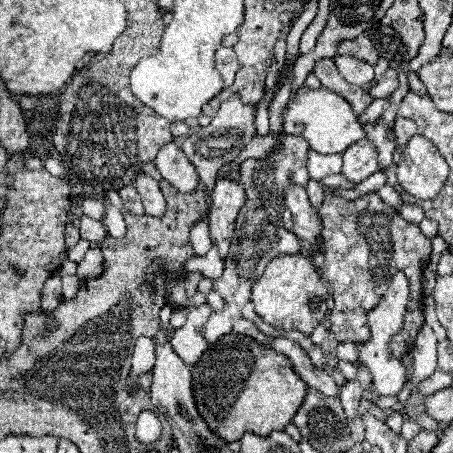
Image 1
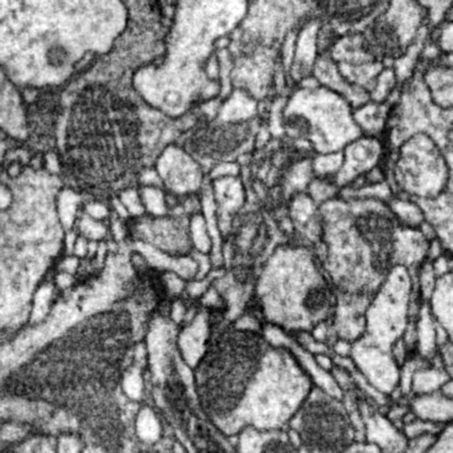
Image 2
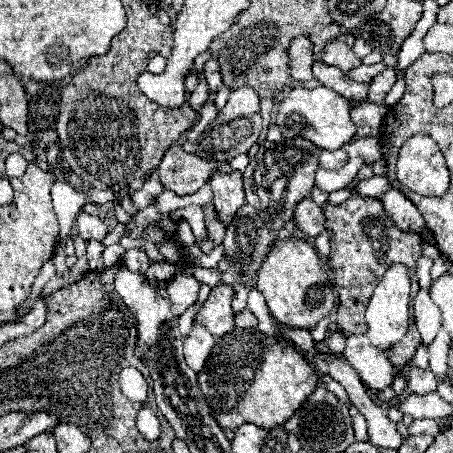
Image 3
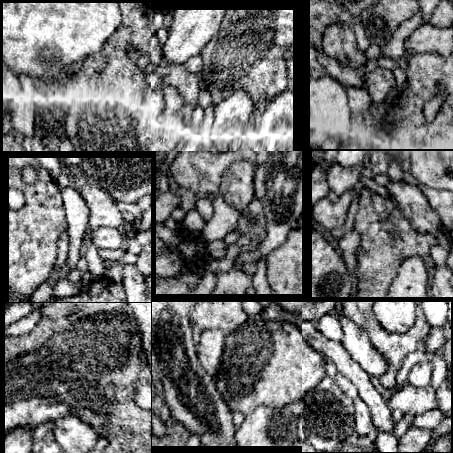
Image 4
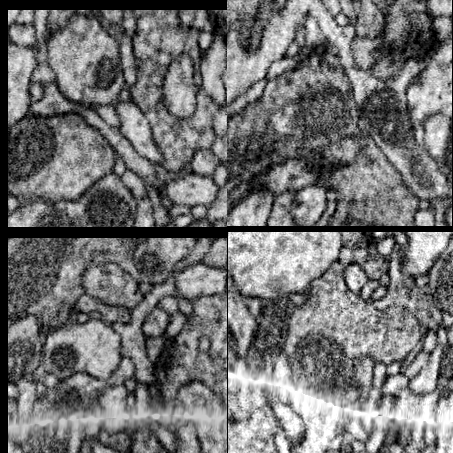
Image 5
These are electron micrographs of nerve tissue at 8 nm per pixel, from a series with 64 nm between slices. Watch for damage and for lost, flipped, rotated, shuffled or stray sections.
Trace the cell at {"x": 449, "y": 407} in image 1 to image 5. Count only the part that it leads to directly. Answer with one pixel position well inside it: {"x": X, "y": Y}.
{"x": 189, "y": 189}

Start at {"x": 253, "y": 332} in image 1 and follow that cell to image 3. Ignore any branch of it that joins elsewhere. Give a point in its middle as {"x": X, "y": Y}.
{"x": 246, "y": 320}

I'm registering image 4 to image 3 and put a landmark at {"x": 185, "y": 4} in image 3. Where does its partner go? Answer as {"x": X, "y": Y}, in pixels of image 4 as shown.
{"x": 175, "y": 15}

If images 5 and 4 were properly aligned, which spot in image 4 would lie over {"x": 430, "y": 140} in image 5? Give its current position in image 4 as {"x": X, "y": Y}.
{"x": 208, "y": 363}

